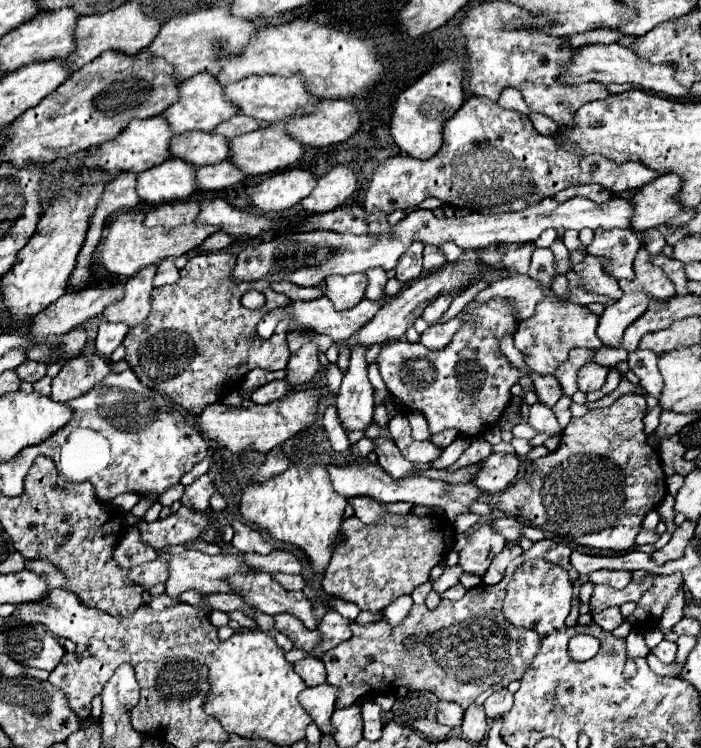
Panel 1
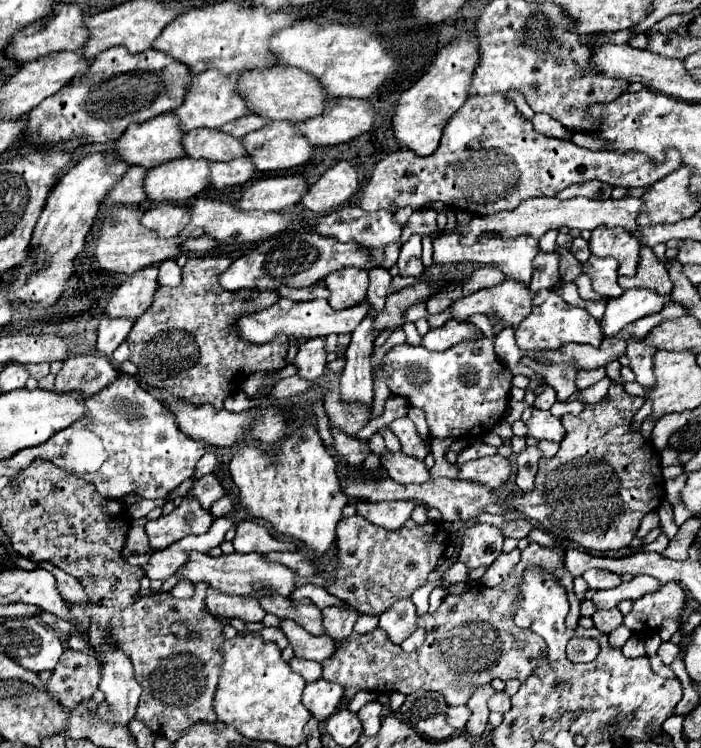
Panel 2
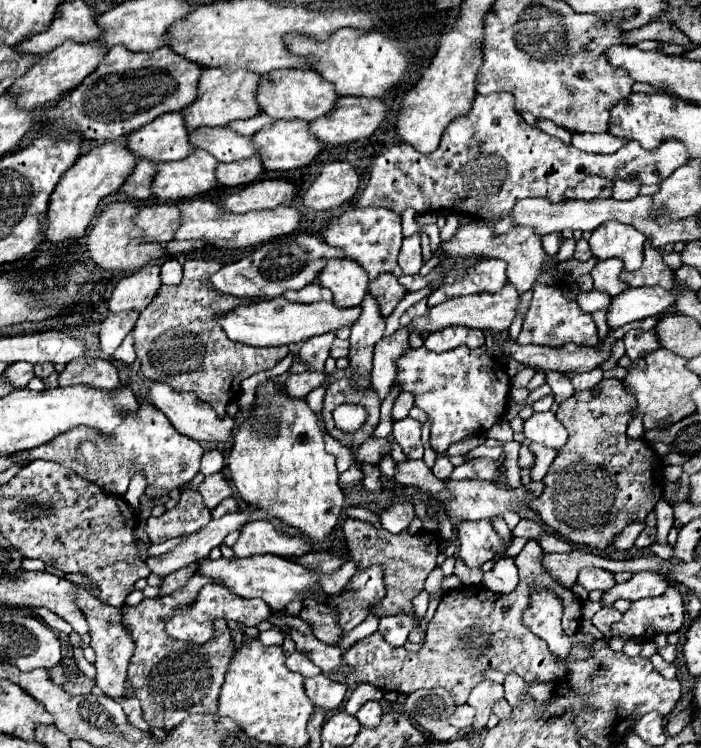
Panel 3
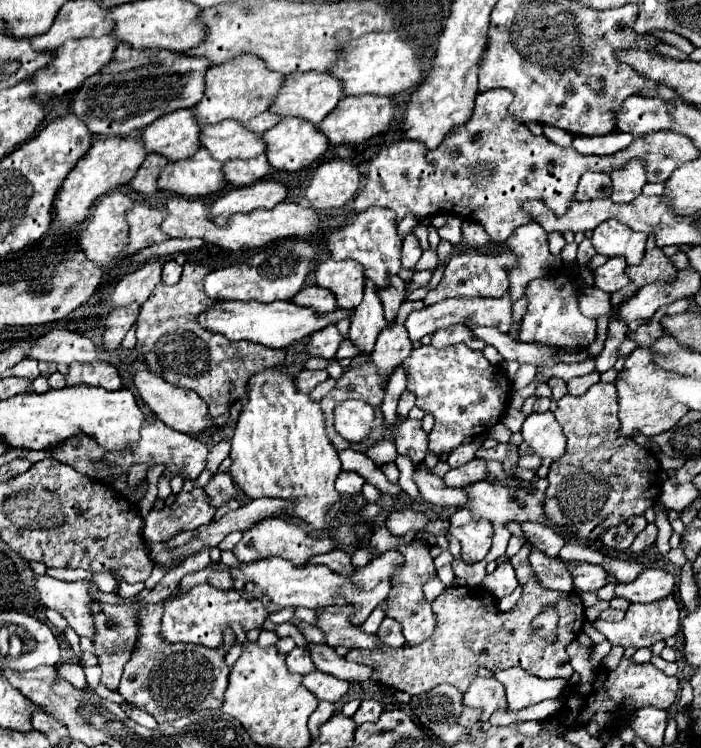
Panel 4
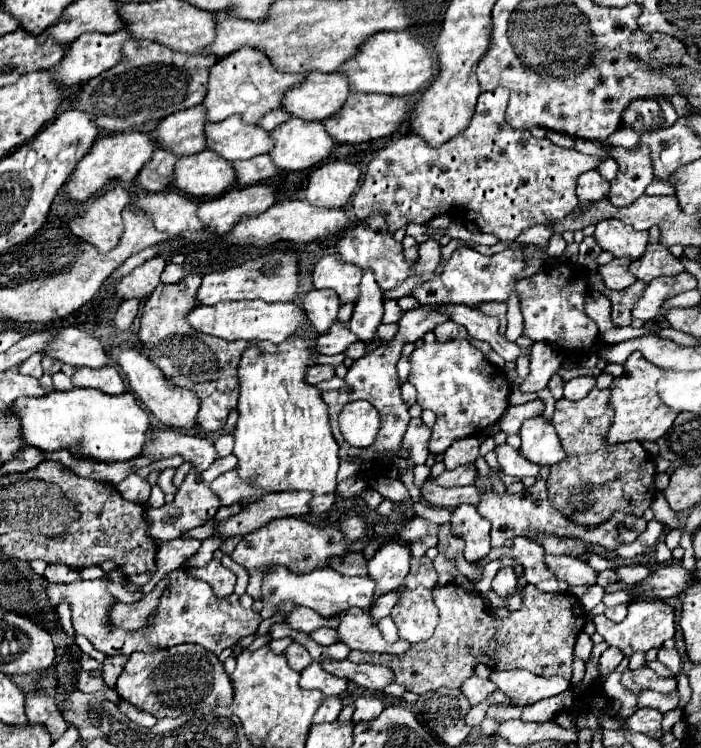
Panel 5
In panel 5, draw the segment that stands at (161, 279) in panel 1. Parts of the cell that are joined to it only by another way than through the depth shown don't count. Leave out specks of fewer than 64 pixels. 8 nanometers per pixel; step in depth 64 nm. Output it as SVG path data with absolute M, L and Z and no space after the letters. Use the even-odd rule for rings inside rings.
M168 262L168 266L164 268L164 274L162 274L162 282L164 284L178 284L178 282L184 280L184 276L186 276L184 266L178 266L174 262Z

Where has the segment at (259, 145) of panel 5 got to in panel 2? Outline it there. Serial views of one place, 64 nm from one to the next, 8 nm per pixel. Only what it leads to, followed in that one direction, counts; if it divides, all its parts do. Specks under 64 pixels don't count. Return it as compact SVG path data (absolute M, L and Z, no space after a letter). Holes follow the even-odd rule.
M198 128L184 134L184 148L192 158L206 158L212 162L230 162L246 154L240 138L210 128Z

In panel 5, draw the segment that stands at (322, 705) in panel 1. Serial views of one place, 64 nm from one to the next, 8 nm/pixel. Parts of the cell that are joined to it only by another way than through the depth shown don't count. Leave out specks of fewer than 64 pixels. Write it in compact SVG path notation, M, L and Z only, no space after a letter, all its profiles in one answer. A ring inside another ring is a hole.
M312 660L302 672L300 678L300 686L308 688L308 690L320 690L324 696L332 696L332 694L342 694L348 686L346 678L338 678L332 676L330 672L326 672L322 668L322 664L318 660Z

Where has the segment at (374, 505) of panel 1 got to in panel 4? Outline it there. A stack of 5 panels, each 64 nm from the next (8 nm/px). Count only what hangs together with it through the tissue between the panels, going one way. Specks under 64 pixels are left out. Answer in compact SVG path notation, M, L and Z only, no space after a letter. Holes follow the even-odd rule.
M412 508L394 512L386 520L386 528L392 535L398 537L403 537L410 530L422 532L426 524L428 524L428 518L422 512L412 510Z

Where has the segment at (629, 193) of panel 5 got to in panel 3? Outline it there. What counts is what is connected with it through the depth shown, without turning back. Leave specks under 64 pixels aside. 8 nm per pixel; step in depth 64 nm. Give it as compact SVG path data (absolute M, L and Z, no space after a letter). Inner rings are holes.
M616 178L614 180L614 194L612 198L616 200L630 200L636 198L640 194L640 186L642 182L638 178Z

